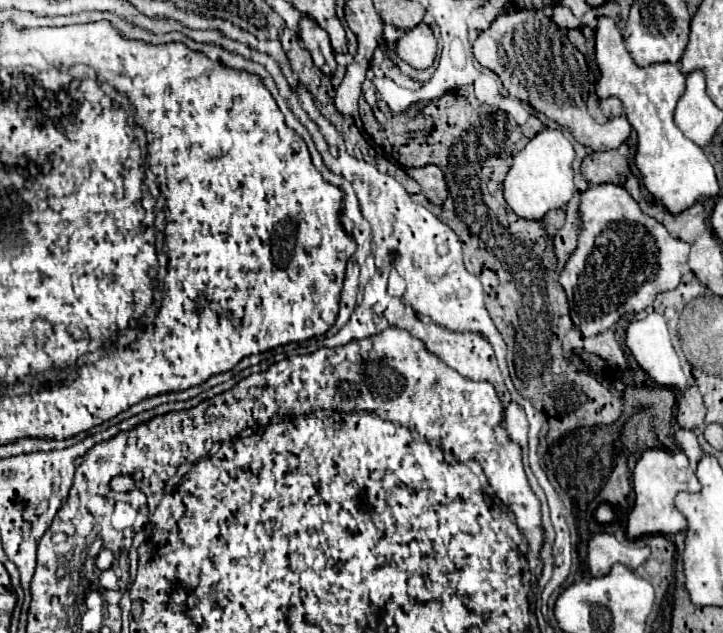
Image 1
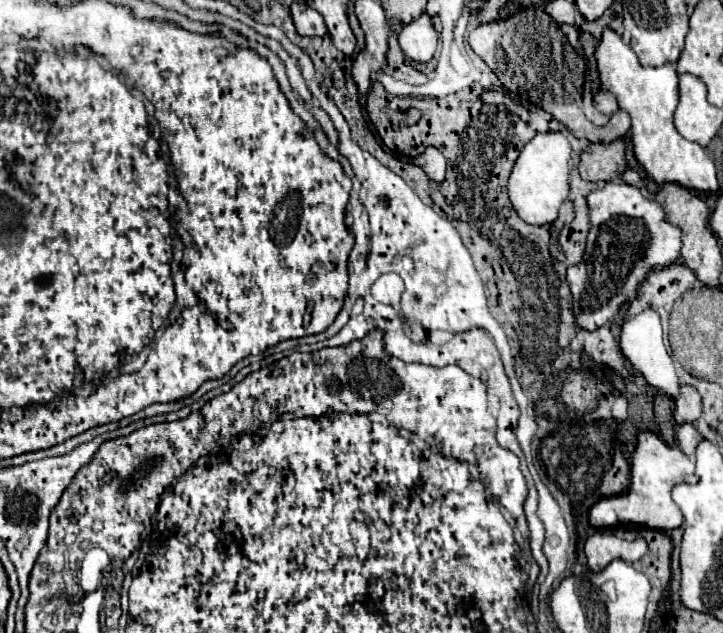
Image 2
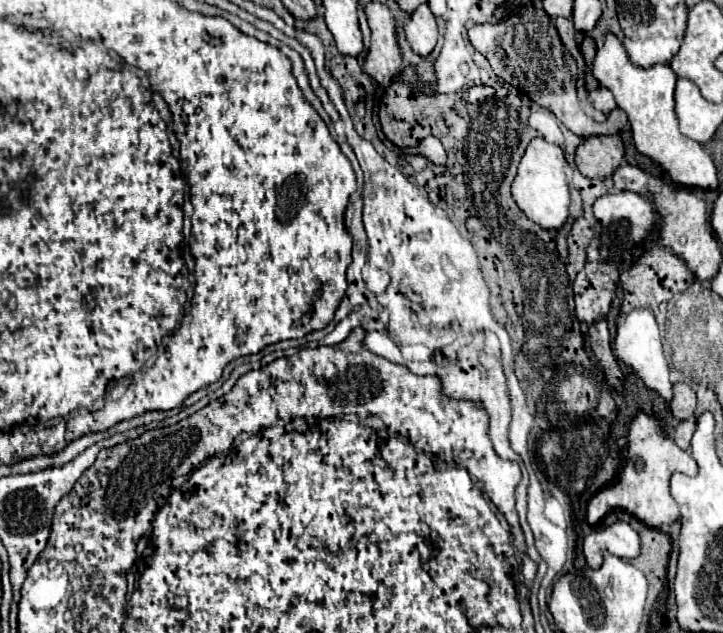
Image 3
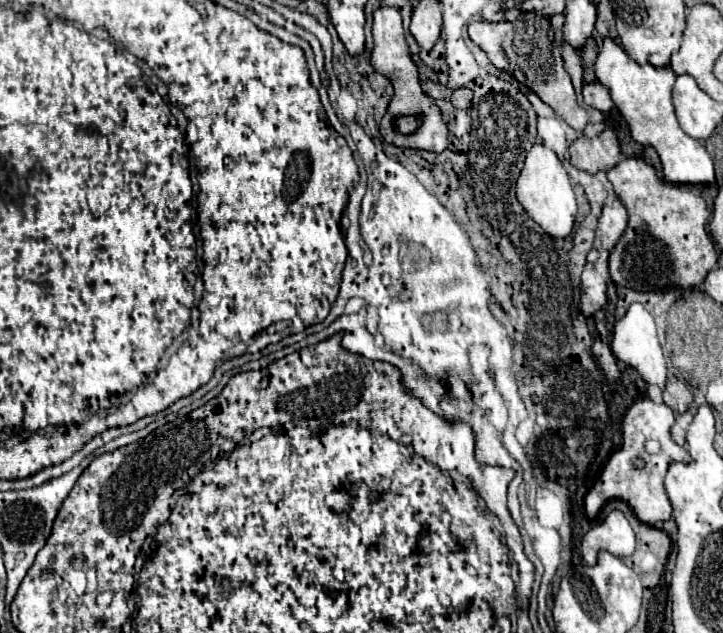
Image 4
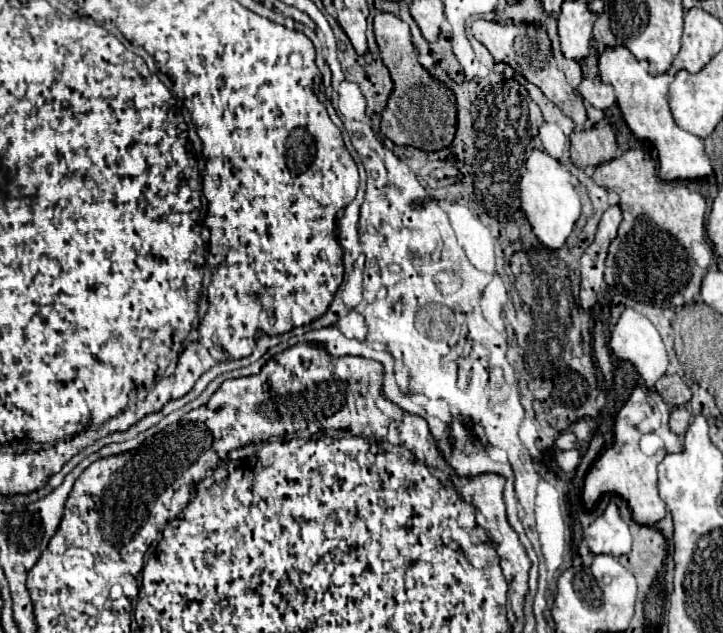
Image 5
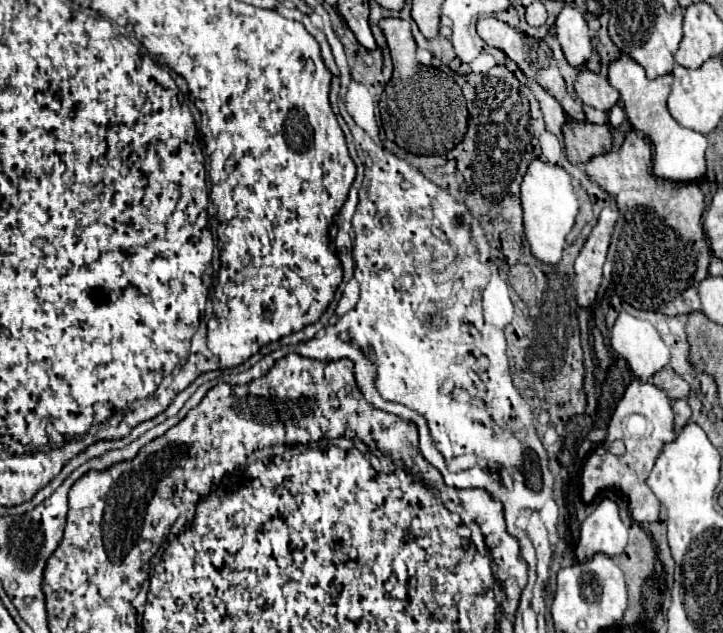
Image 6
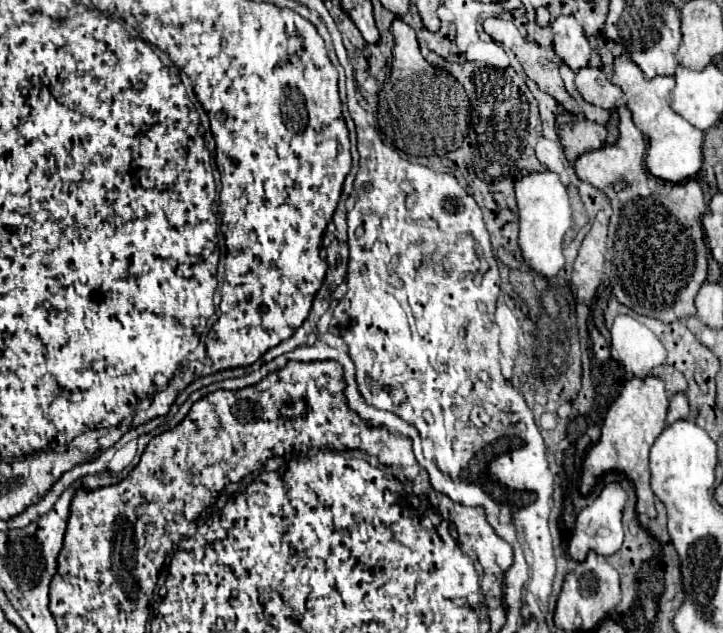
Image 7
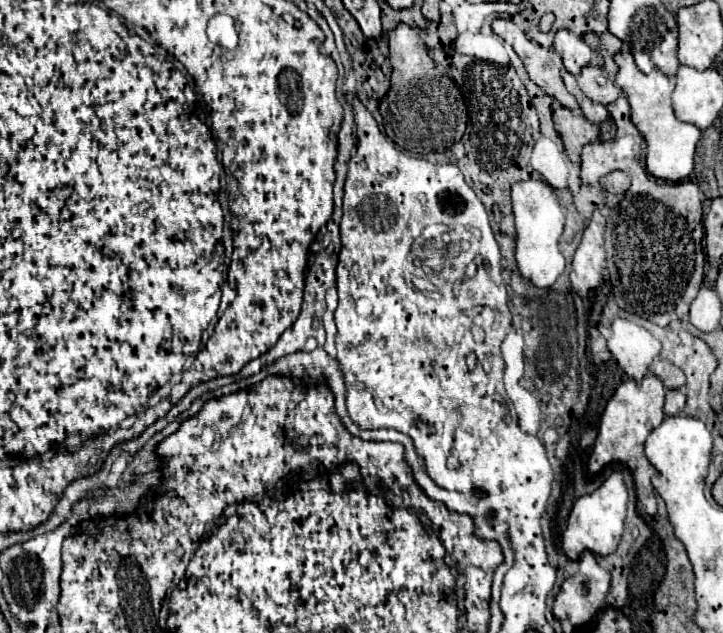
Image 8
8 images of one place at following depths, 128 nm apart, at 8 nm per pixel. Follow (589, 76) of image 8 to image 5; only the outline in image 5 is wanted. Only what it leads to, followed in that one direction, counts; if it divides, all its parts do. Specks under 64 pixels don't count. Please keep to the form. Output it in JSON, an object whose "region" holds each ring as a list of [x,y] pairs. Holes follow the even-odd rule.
{"region":[[[584,78],[582,84],[578,86],[578,92],[582,94],[582,98],[588,104],[592,104],[594,108],[600,108],[600,110],[608,110],[616,102],[614,88],[610,84],[600,82],[600,78],[594,78],[594,80]]]}

